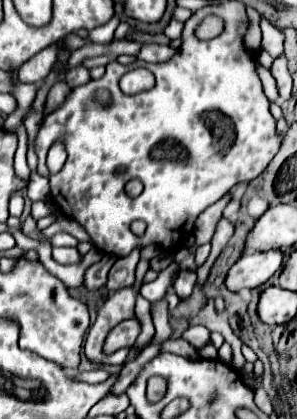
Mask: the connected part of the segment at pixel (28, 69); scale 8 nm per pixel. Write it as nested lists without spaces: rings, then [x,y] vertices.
[[[56,43],[46,47],[44,51],[40,51],[34,59],[28,60],[24,63],[18,72],[18,78],[24,83],[35,83],[44,80],[44,77],[48,75],[50,67],[54,65],[56,61],[56,55],[60,53],[62,47],[58,47]]]

